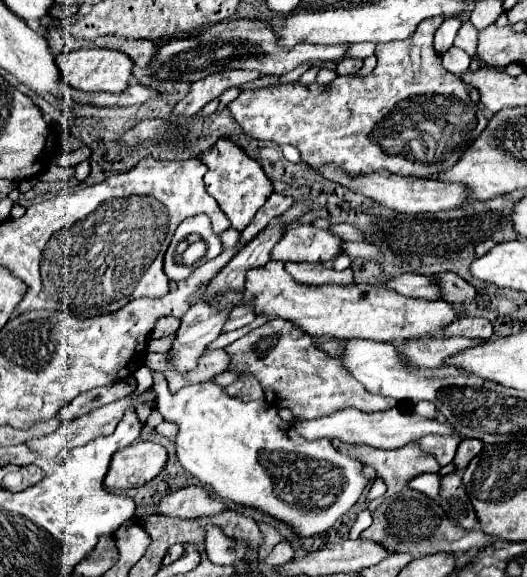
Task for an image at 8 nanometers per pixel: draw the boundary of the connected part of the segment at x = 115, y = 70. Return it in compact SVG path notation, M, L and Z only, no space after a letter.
M96 47L62 53L56 57L56 63L64 81L72 89L108 91L108 93L122 93L128 87L128 79L132 77L132 67L134 67L134 61L126 53L118 49L96 49Z

